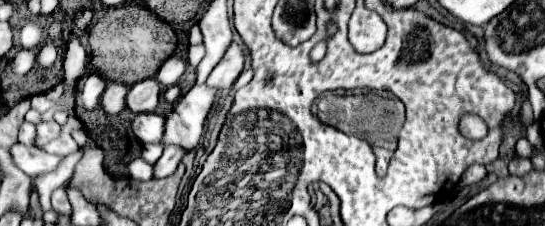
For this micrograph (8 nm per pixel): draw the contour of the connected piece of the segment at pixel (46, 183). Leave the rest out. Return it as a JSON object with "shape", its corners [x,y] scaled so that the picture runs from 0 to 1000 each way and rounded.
{"shape":[[[149,650],[138,677],[117,690],[114,717],[110,717],[95,761],[73,770],[73,779],[59,788],[59,805],[62,805],[62,823],[66,823],[66,850],[73,858],[73,894],[77,894],[77,920],[81,920],[81,929],[92,929],[92,867],[95,867],[95,850],[99,850],[103,832],[117,823],[117,814],[132,788],[136,735],[143,726],[143,708],[150,699],[152,681],[154,659]]]}

